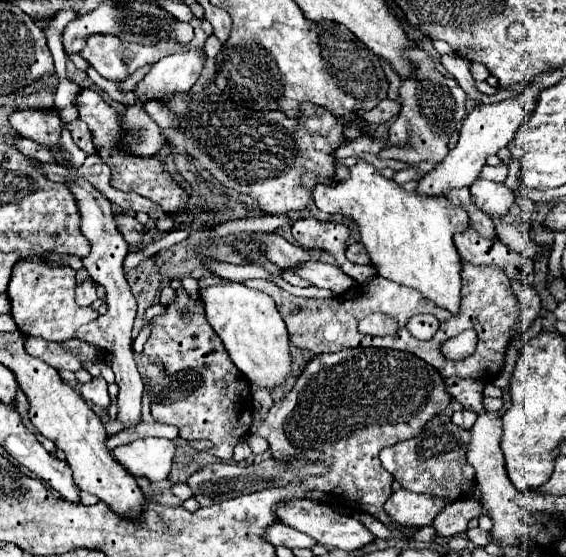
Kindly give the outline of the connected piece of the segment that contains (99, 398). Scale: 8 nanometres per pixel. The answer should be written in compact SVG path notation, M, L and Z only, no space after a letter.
M94 377L92 381L88 381L88 383L82 385L80 395L86 401L98 405L98 407L108 407L110 405L110 395L108 395L108 387L106 385L108 383L102 377Z

